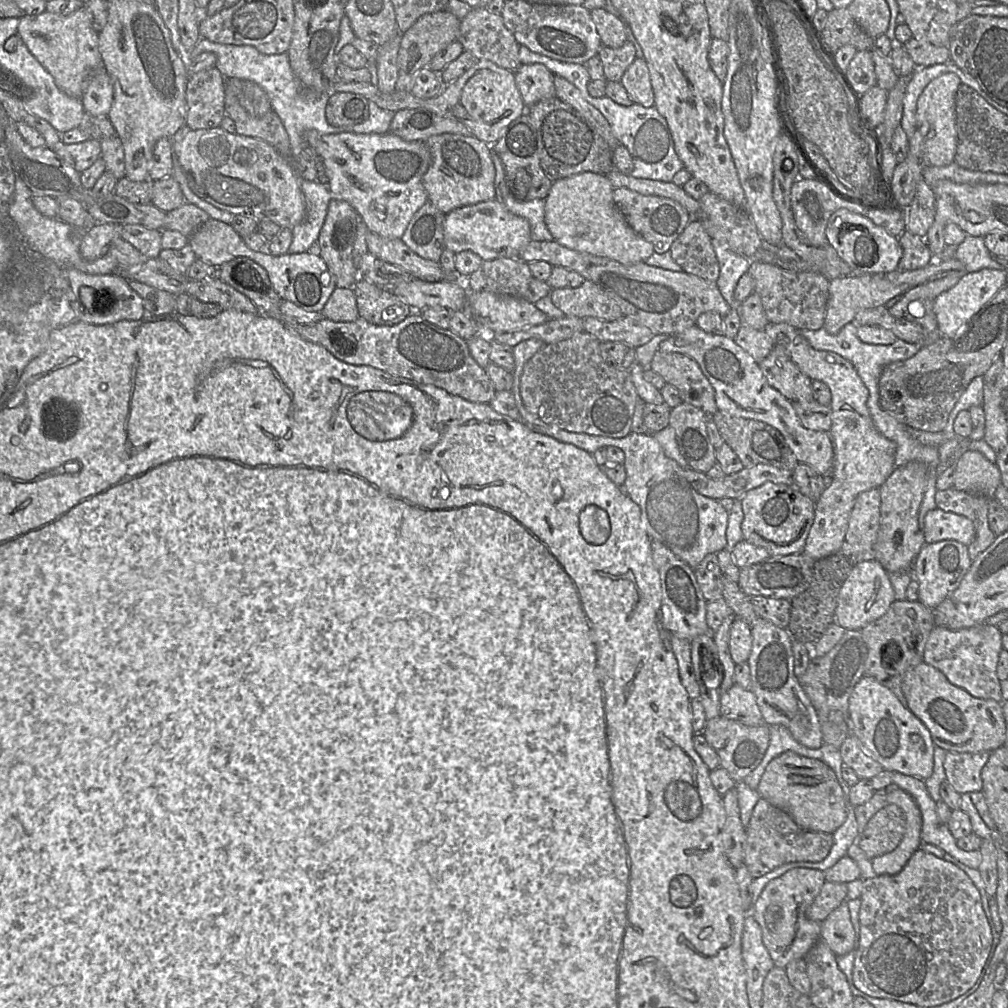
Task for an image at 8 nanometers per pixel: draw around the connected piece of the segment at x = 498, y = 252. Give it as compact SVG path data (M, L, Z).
M497 200L457 208L445 216L445 248L455 254L471 251L480 256L483 261L518 258L520 251L531 241L529 222L511 213L502 202Z

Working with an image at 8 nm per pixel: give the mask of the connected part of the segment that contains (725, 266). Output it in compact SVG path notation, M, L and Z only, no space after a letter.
M712 239L712 246L720 267L716 285L724 299L733 307L735 287L739 279L747 273L751 260L732 252L716 239Z

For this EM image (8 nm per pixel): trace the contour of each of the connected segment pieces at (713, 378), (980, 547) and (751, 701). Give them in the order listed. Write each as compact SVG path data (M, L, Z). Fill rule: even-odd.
M694 325L683 332L668 336L661 342L659 351L680 353L694 359L714 389L718 411L772 426L783 436L799 463L808 465L821 476L830 476L835 454L829 432L806 429L793 404L768 384L759 363L732 339L725 335L708 334Z
M954 488L940 490L935 496L937 508L964 516L973 522L976 536L974 541L967 546L972 561L986 550L997 537L991 531L988 523L990 500L981 494L959 491Z
M736 683L726 692L721 693L720 714L727 719L739 721L747 726L765 724L755 694Z

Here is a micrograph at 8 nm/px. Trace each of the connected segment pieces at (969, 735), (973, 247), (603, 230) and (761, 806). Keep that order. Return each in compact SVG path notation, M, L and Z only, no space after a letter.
M926 662L906 673L902 691L907 707L928 728L935 746L947 752L969 753L993 752L1005 745L1006 721L1002 703L972 696Z
M967 235L964 241L956 246L955 258L963 263L967 273L984 268L1005 270L1004 266L993 259L983 237Z
M591 172L554 181L545 198L544 217L546 227L553 240L571 250L609 258L626 265L645 262L654 254L654 247L629 226L613 200L614 189L606 175Z
M764 798L754 806L745 832L744 865L753 879L787 863L820 862L828 856L833 845L832 834L802 829L787 812Z

